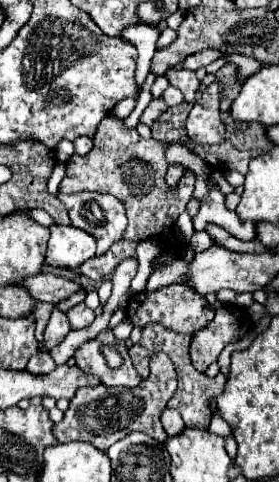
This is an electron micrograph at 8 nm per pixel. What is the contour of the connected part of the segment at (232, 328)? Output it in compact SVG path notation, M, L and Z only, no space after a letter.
M226 305L216 309L216 315L206 325L206 329L200 329L198 333L192 335L192 345L190 345L192 365L198 371L206 371L206 367L218 359L218 355L228 343L244 337L248 325L250 325L250 315L244 309L236 305Z

